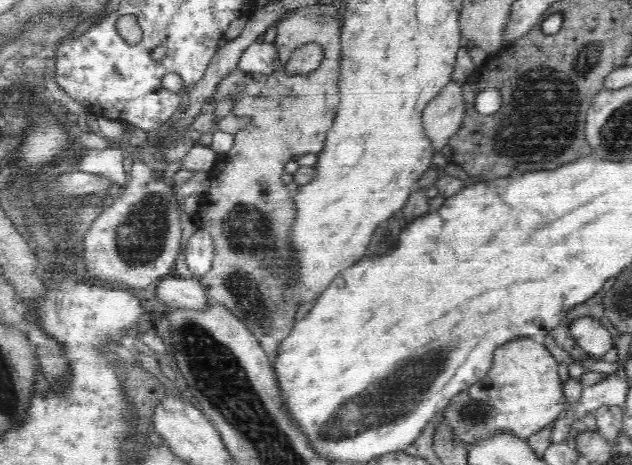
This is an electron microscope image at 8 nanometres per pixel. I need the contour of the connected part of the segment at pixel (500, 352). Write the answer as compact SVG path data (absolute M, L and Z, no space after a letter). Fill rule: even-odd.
M522 337L508 341L493 353L493 364L488 373L480 381L461 390L456 397L450 399L450 407L444 415L442 423L452 425L452 439L464 443L464 448L474 448L484 440L490 440L496 435L512 434L517 440L527 440L548 424L556 421L566 407L566 398L562 392L558 363L545 344L536 342L533 338Z

